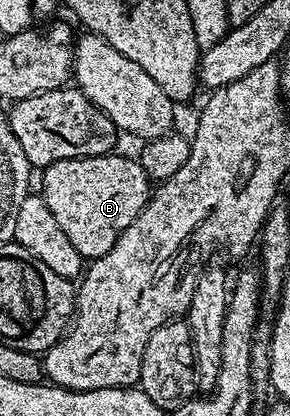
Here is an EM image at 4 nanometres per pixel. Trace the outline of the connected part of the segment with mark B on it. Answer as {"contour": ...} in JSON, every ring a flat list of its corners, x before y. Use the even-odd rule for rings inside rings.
{"contour":[[118,153,86,159,56,159,44,168,39,194,51,216,85,261,103,257,115,241,139,217,151,194,151,180,136,158,124,159]]}

